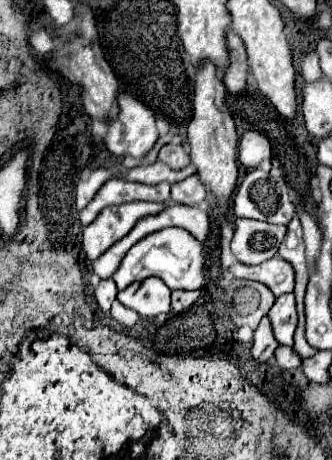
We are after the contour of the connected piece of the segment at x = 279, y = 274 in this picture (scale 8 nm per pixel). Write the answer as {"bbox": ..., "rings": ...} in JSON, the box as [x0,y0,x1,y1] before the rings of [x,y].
{"bbox":[228,256,294,298],"rings":[[[274,256],[272,260],[266,260],[258,266],[246,266],[236,262],[228,268],[228,272],[232,274],[232,278],[264,282],[276,298],[292,292],[292,286],[294,286],[294,270],[280,256]]]}

